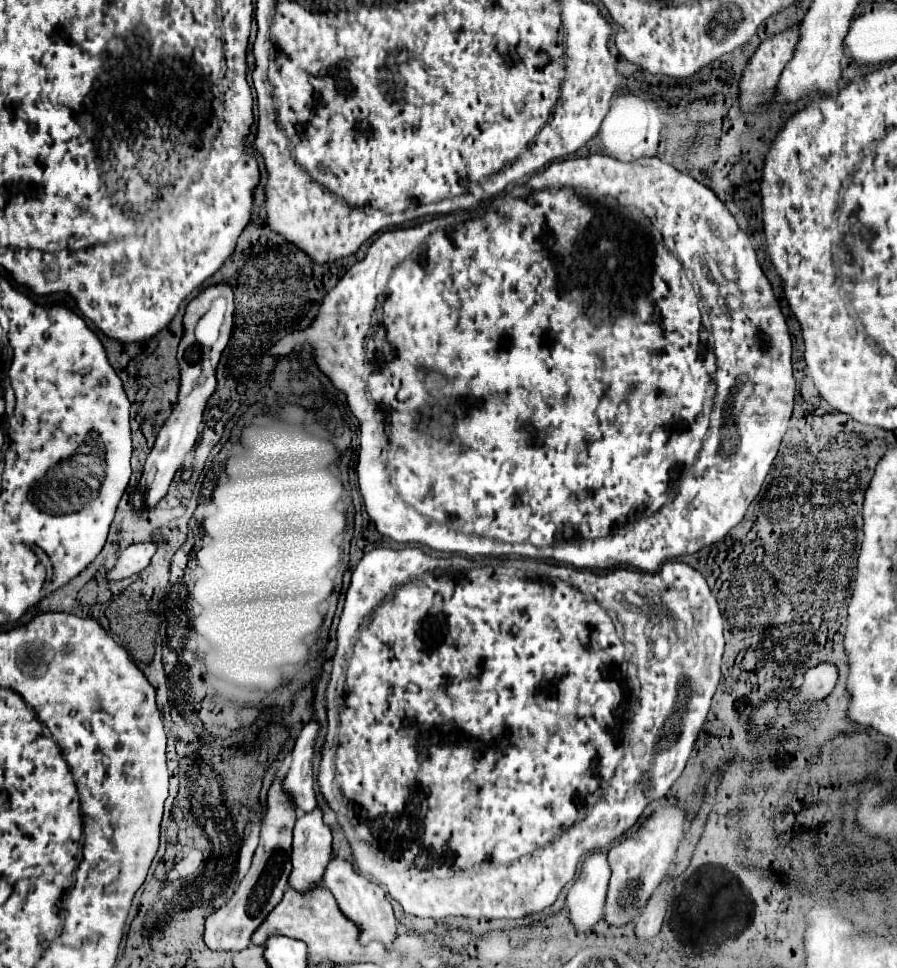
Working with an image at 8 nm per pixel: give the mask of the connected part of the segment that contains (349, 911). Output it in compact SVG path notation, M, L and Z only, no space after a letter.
M335 855L331 857L331 861L323 873L323 883L333 893L333 897L337 899L339 909L345 913L345 917L359 923L363 943L377 939L385 945L391 945L391 941L395 939L395 931L397 931L397 919L393 915L393 907L387 899L387 893L379 885L371 883L367 877L363 877L359 871L355 871L349 861L339 859Z

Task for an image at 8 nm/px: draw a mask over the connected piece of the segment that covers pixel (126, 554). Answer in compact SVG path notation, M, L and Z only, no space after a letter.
M155 543L129 545L127 549L123 549L119 553L115 563L107 569L107 579L109 581L121 581L121 579L127 579L131 575L141 573L149 565L155 549L157 549Z

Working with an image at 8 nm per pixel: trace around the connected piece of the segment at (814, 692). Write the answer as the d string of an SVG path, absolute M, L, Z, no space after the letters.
M819 663L819 665L811 667L805 673L803 685L797 689L795 697L791 699L793 709L805 709L815 701L825 699L833 691L837 677L839 677L839 669L833 663Z

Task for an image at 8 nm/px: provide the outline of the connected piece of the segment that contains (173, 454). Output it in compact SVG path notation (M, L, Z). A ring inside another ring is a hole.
M225 283L221 285L213 285L213 287L207 287L205 291L201 291L189 305L187 305L187 311L185 311L185 317L183 317L183 325L185 325L185 335L179 343L179 353L177 353L177 359L179 359L179 367L181 367L181 391L179 391L179 403L175 405L173 409L173 415L167 419L167 423L163 425L163 429L159 431L157 435L157 441L155 441L155 447L151 451L151 455L147 457L147 463L145 463L145 471L143 471L143 477L139 481L139 489L136 489L133 493L133 513L138 514L143 509L143 501L147 507L155 507L167 493L167 487L169 483L173 481L173 475L175 471L179 469L179 465L183 463L185 455L195 447L197 443L197 437L199 437L199 425L203 421L203 409L207 405L207 399L213 395L215 391L215 369L217 369L217 363L219 363L219 357L223 353L223 349L227 347L229 343L229 337L231 337L231 329L233 329L233 313L235 313L235 303L233 303L233 291L231 287L227 287ZM217 297L225 297L227 299L227 313L225 313L225 321L221 325L221 333L219 333L219 339L215 339L213 345L203 345L197 335L195 335L195 327L199 323L199 319L211 309L213 301Z

